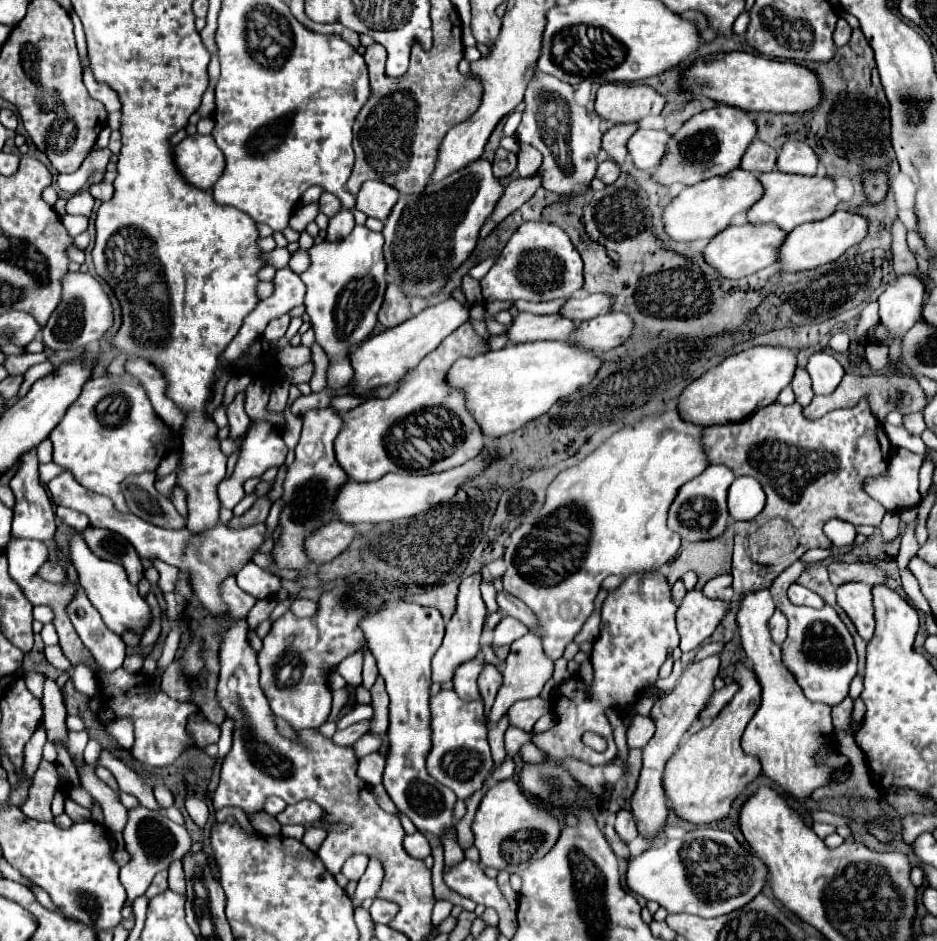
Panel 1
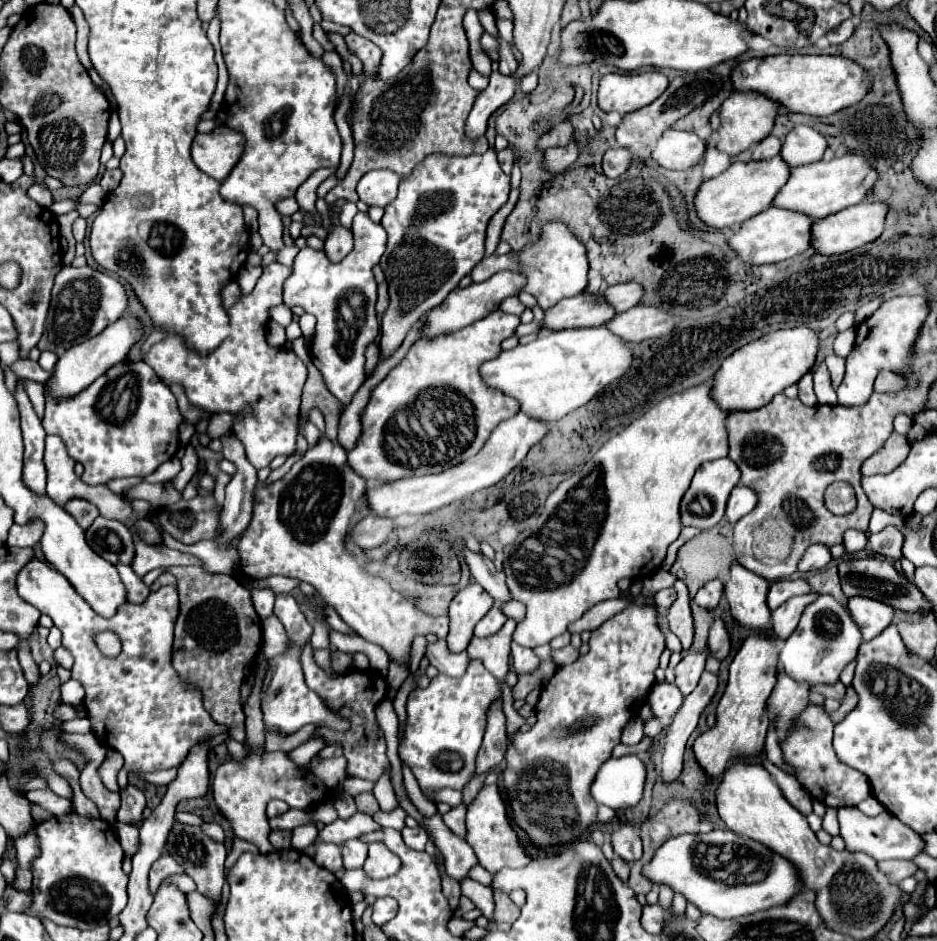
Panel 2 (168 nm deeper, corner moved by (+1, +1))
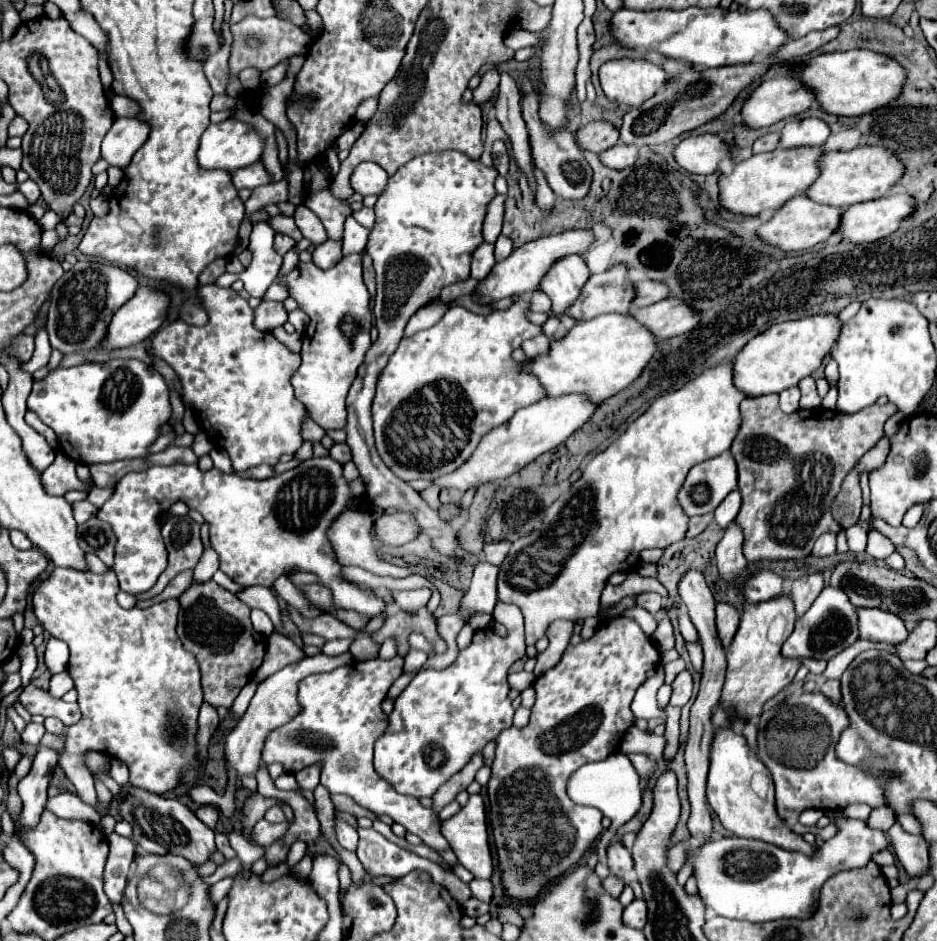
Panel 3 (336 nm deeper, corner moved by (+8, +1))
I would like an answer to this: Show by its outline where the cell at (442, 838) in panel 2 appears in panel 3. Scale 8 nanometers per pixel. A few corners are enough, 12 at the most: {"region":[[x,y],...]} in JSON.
{"region":[[403,657],[299,683],[301,715],[263,763],[323,761],[321,783],[389,815],[435,851],[441,821],[373,767]]}

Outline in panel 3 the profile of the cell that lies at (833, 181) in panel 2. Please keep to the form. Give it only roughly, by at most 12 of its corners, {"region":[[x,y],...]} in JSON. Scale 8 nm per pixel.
{"region":[[883,147],[819,157],[805,195],[849,207],[883,197],[903,165]]}

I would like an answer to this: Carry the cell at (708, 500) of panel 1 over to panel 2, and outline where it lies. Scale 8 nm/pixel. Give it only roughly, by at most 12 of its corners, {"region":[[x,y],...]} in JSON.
{"region":[[728,457],[704,463],[686,491],[682,525],[724,517],[740,471]]}

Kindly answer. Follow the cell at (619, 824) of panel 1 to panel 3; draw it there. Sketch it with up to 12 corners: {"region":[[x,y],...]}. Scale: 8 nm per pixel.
{"region":[[611,841],[607,861],[611,873],[625,877],[633,869],[631,851]]}

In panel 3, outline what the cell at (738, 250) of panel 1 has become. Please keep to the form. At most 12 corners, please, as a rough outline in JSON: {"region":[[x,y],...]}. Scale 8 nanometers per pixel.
{"region":[[789,199],[757,229],[761,243],[805,251],[835,231],[841,207]]}

